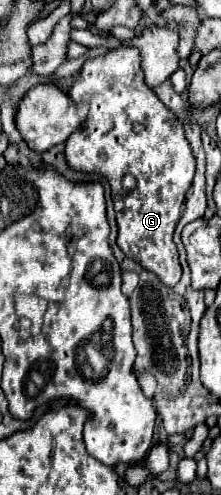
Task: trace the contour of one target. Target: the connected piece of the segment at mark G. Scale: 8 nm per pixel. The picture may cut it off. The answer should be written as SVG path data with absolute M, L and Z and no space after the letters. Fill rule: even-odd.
M114 47L104 55L88 57L70 85L68 97L90 107L84 123L66 139L68 167L100 173L110 181L120 249L130 259L134 259L134 249L138 249L136 261L140 259L142 267L156 273L168 287L176 285L182 267L172 235L196 165L180 119L144 83L136 47ZM134 125L142 125L142 131L136 133ZM126 173L136 177L136 187L122 187Z

